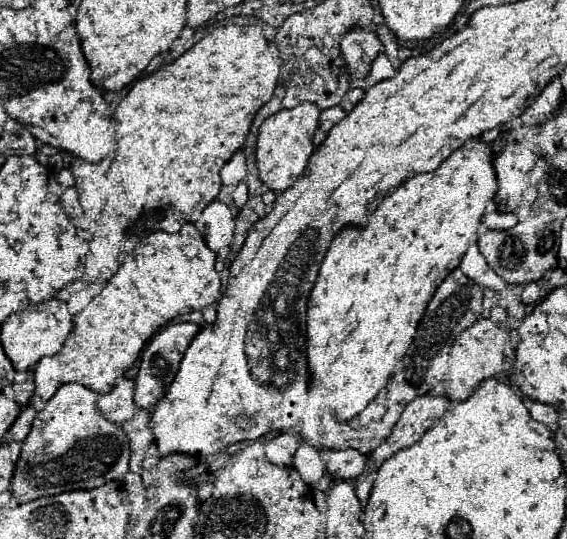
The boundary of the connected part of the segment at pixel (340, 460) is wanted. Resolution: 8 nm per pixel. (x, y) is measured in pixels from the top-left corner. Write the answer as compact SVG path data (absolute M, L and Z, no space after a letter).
M339 449L339 451L333 451L325 467L327 472L336 479L355 479L365 469L365 455L357 449Z

